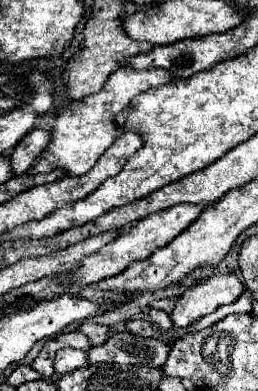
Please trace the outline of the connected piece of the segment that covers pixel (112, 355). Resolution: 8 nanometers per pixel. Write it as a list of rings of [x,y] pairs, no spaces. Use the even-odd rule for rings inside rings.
[[[116,331],[116,339],[108,339],[104,345],[92,347],[88,351],[90,363],[124,363],[124,365],[148,365],[162,369],[170,355],[170,345],[150,339],[136,337],[128,331]]]

